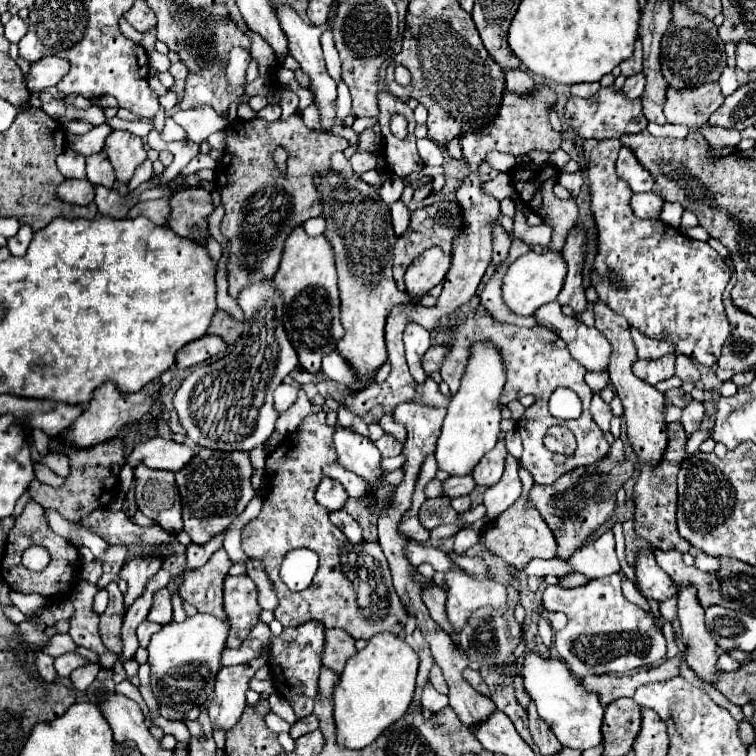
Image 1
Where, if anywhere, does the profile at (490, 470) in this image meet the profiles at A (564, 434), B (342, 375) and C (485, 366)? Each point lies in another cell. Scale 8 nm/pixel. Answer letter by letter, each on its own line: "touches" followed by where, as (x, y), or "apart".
A: apart
B: apart
C: touches (485, 453)

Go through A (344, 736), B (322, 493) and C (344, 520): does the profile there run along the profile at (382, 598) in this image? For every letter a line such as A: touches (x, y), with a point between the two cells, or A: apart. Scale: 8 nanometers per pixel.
A: touches (382, 632)
B: touches (315, 497)
C: touches (341, 531)

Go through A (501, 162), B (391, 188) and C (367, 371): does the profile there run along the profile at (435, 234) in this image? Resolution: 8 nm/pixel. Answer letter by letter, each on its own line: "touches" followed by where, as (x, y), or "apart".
A: apart
B: apart
C: touches (392, 267)

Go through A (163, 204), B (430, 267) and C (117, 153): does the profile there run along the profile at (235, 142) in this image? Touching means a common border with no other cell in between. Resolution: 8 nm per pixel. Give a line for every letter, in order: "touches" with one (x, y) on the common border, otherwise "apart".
A: apart
B: apart
C: apart

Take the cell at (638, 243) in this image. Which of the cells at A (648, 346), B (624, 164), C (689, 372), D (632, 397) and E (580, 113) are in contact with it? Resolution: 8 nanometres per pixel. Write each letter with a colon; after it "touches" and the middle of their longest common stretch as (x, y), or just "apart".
A: touches (655, 338)
B: touches (619, 175)
C: touches (687, 356)
D: touches (616, 312)
E: touches (609, 138)

